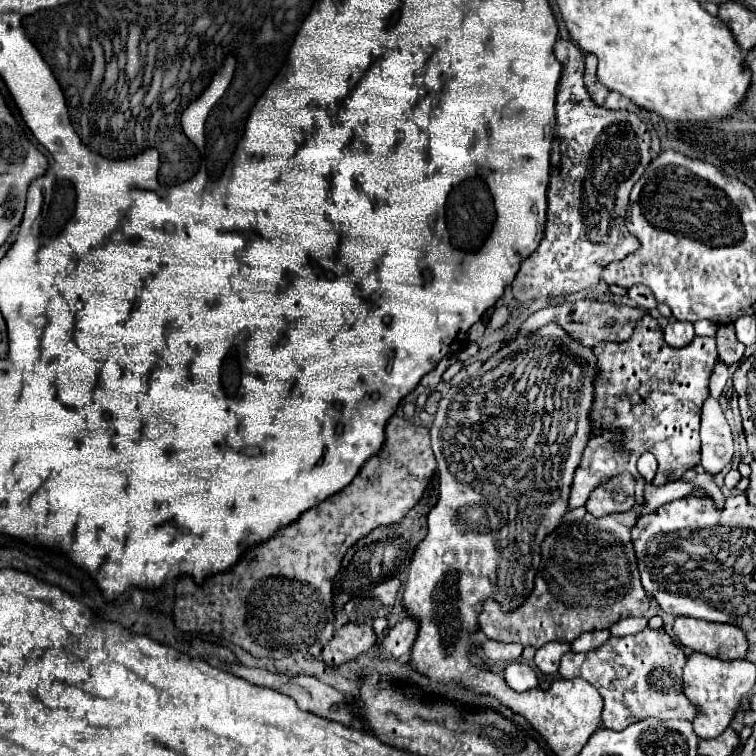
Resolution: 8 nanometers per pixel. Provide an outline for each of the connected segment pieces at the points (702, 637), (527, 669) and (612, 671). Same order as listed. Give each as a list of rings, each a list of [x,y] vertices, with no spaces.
[[[677,617],[673,631],[681,645],[717,659],[745,659],[749,651],[745,631],[731,623],[709,623],[693,617]]]
[[[509,663],[503,669],[503,679],[509,685],[537,685],[537,673],[531,665],[525,663]]]
[[[643,629],[629,637],[611,637],[605,645],[587,653],[565,653],[559,665],[559,675],[565,679],[581,677],[591,683],[603,697],[603,725],[621,731],[631,723],[647,717],[655,719],[687,719],[693,721],[699,713],[697,705],[689,703],[683,693],[681,671],[685,653],[665,629]]]

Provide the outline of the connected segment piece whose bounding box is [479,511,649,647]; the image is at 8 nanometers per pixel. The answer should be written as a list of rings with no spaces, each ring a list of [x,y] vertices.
[[[635,511],[605,517],[587,513],[579,521],[557,527],[541,543],[541,565],[525,603],[505,613],[497,601],[483,601],[479,631],[493,641],[543,647],[551,641],[571,643],[585,631],[609,629],[625,617],[643,617],[649,609],[649,597],[639,581],[637,559],[631,545],[629,531],[635,521]]]

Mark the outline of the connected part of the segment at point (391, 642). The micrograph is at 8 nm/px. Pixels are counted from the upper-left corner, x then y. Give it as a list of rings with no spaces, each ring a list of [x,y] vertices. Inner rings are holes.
[[[405,615],[405,619],[401,619],[391,631],[389,635],[381,641],[379,645],[379,655],[383,659],[401,659],[403,655],[407,655],[417,639],[419,633],[419,623],[415,617]]]

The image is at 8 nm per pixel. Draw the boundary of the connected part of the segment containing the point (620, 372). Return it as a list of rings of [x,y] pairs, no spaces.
[[[645,315],[625,343],[599,343],[593,349],[597,357],[597,375],[593,381],[593,407],[591,407],[591,423],[593,431],[589,435],[587,447],[583,451],[581,463],[575,469],[575,477],[571,483],[569,493],[569,507],[575,509],[585,503],[593,487],[597,483],[603,483],[611,479],[613,475],[619,475],[623,471],[629,471],[637,483],[643,483],[635,463],[645,451],[653,451],[659,469],[653,479],[655,485],[677,481],[687,469],[693,469],[699,463],[699,415],[701,415],[701,403],[709,397],[709,375],[717,361],[717,347],[713,337],[695,337],[687,347],[673,349],[663,341],[663,333],[657,325],[657,321],[651,315]]]

